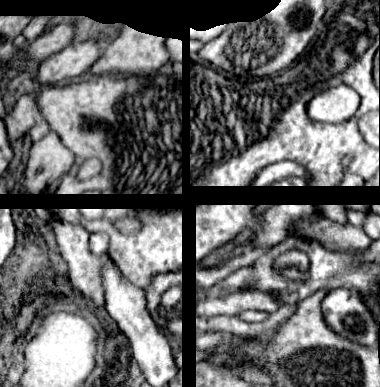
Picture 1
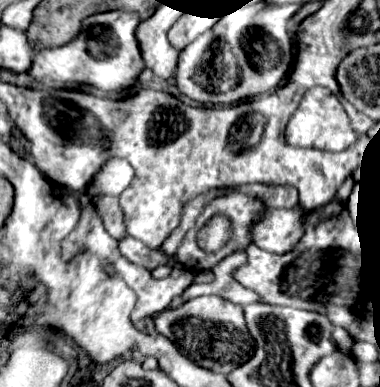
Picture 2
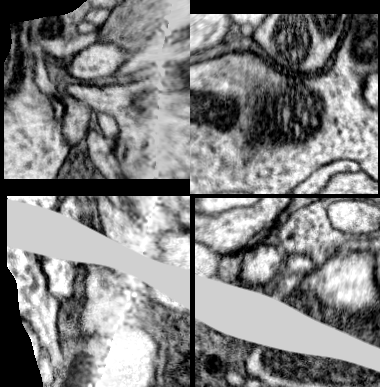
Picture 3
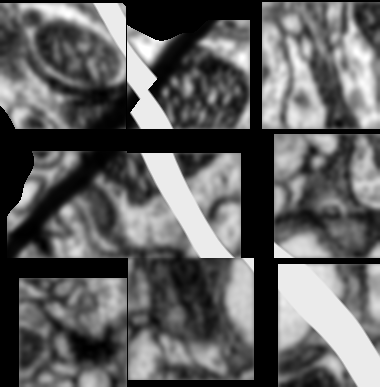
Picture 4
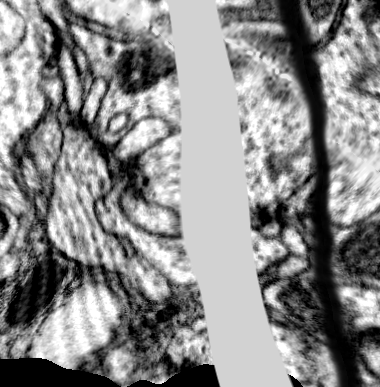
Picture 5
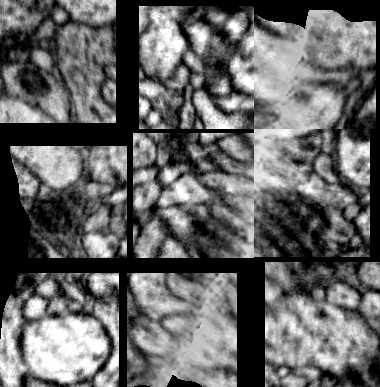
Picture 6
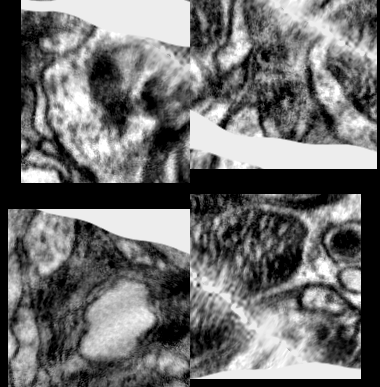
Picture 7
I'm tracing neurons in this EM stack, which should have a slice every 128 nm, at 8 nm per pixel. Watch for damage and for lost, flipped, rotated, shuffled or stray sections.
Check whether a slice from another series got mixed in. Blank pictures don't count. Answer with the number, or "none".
6

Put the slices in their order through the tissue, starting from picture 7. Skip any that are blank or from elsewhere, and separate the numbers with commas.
7, 4, 1, 3, 5, 2

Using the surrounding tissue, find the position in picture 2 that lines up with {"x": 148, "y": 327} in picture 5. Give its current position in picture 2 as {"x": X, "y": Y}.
{"x": 99, "y": 368}

